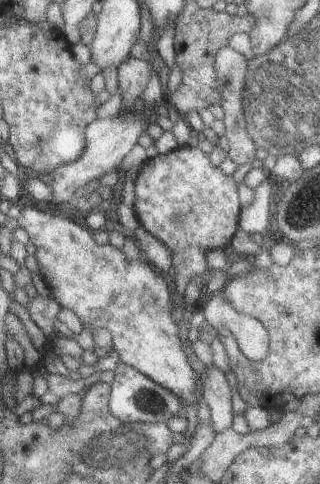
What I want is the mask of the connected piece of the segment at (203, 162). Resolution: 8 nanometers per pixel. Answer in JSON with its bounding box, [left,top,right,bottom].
[132,143,240,253]

